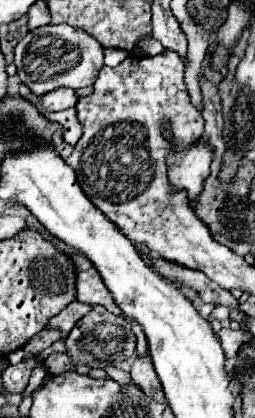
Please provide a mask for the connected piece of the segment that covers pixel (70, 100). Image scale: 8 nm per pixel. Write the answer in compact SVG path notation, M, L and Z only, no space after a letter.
M55 88L47 94L41 96L41 102L47 110L51 112L59 112L59 110L65 110L65 108L71 108L77 104L77 96L71 88Z

